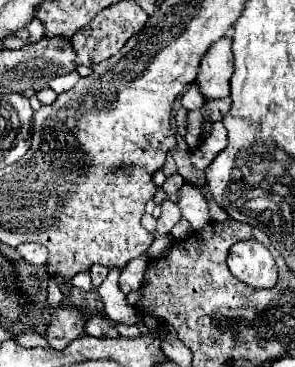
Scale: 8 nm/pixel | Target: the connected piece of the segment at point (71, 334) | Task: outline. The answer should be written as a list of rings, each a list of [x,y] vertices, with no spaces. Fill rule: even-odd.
[[[59,306],[51,316],[51,322],[47,326],[45,338],[47,338],[49,346],[61,350],[71,340],[83,336],[83,326],[85,326],[85,320],[81,318],[81,314],[75,308]]]

